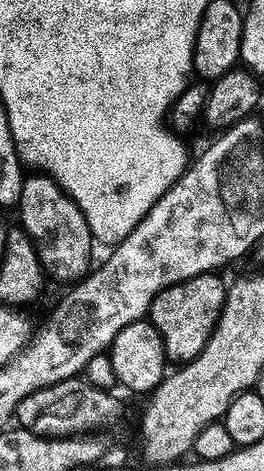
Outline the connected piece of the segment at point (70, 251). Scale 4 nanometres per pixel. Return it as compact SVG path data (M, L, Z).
M48 175L26 176L21 183L21 197L17 201L16 212L21 212L20 228L27 231L33 240L35 251L46 274L57 281L76 282L90 272L89 260L93 257L95 242L83 219L83 211Z

